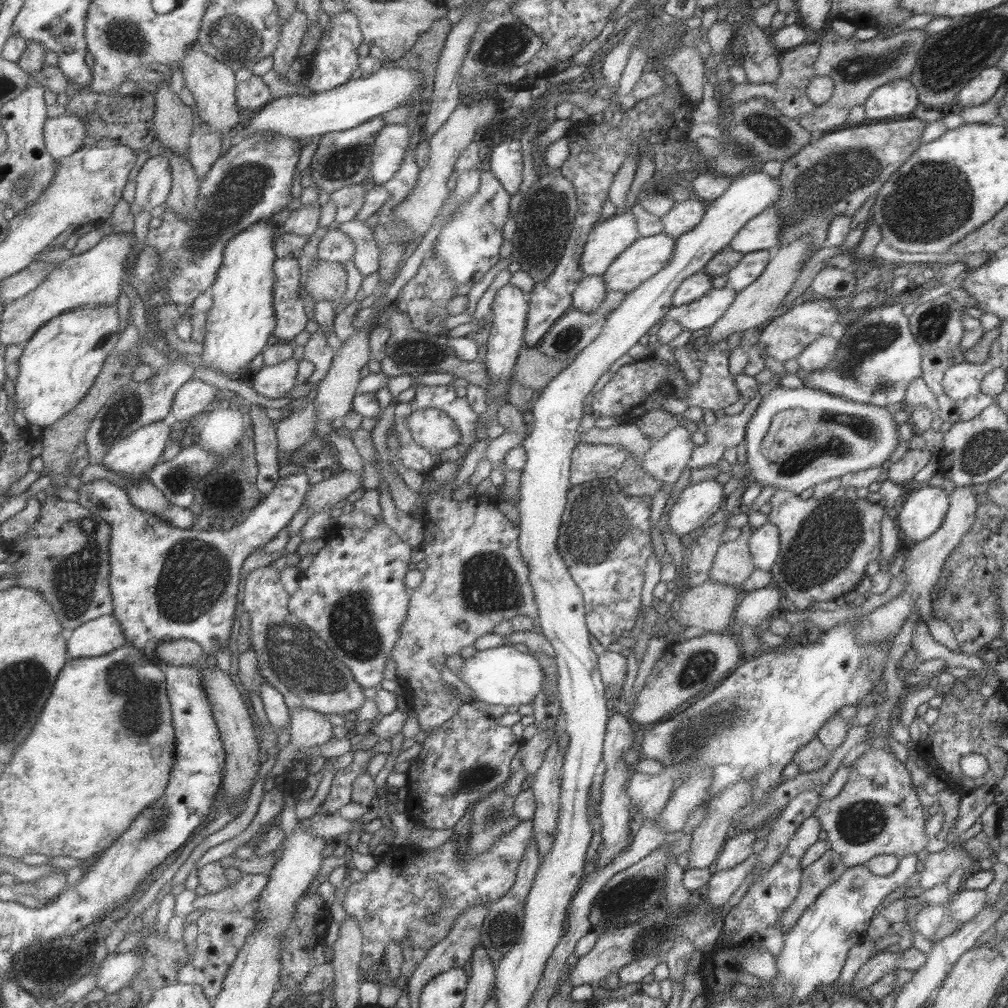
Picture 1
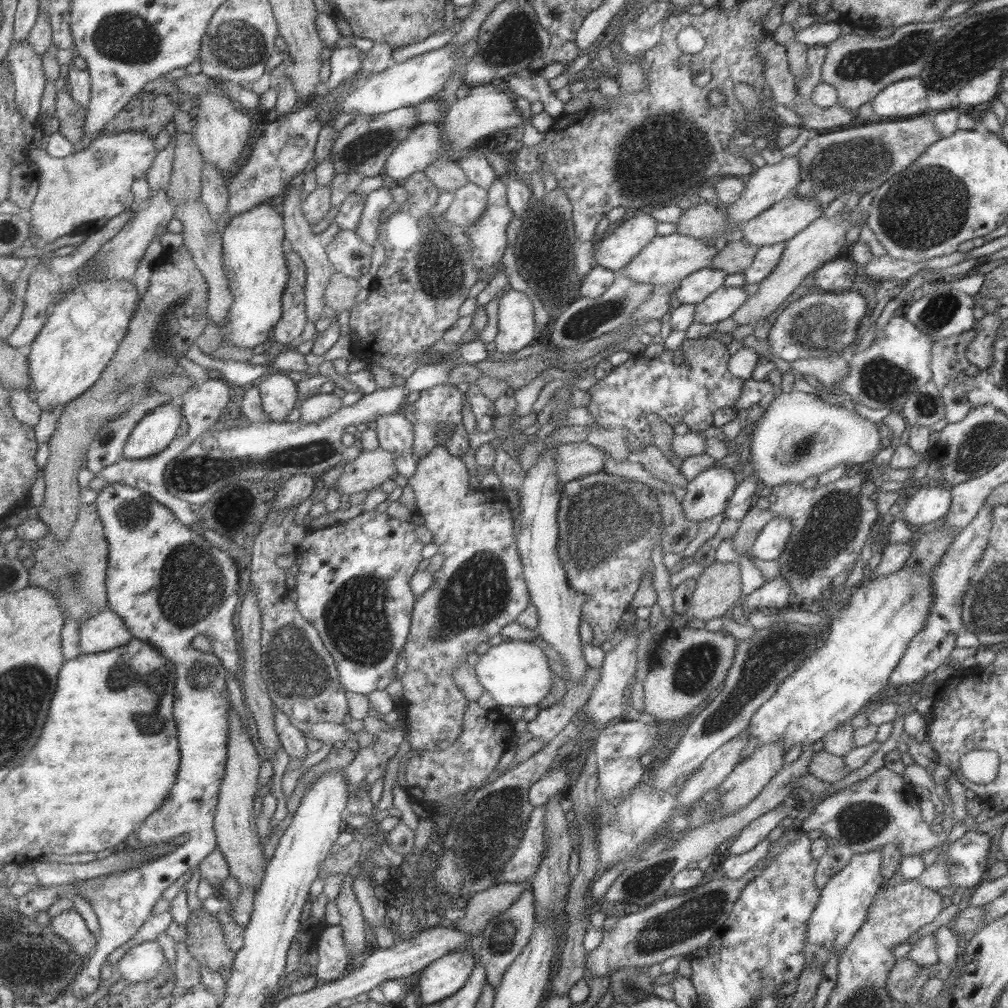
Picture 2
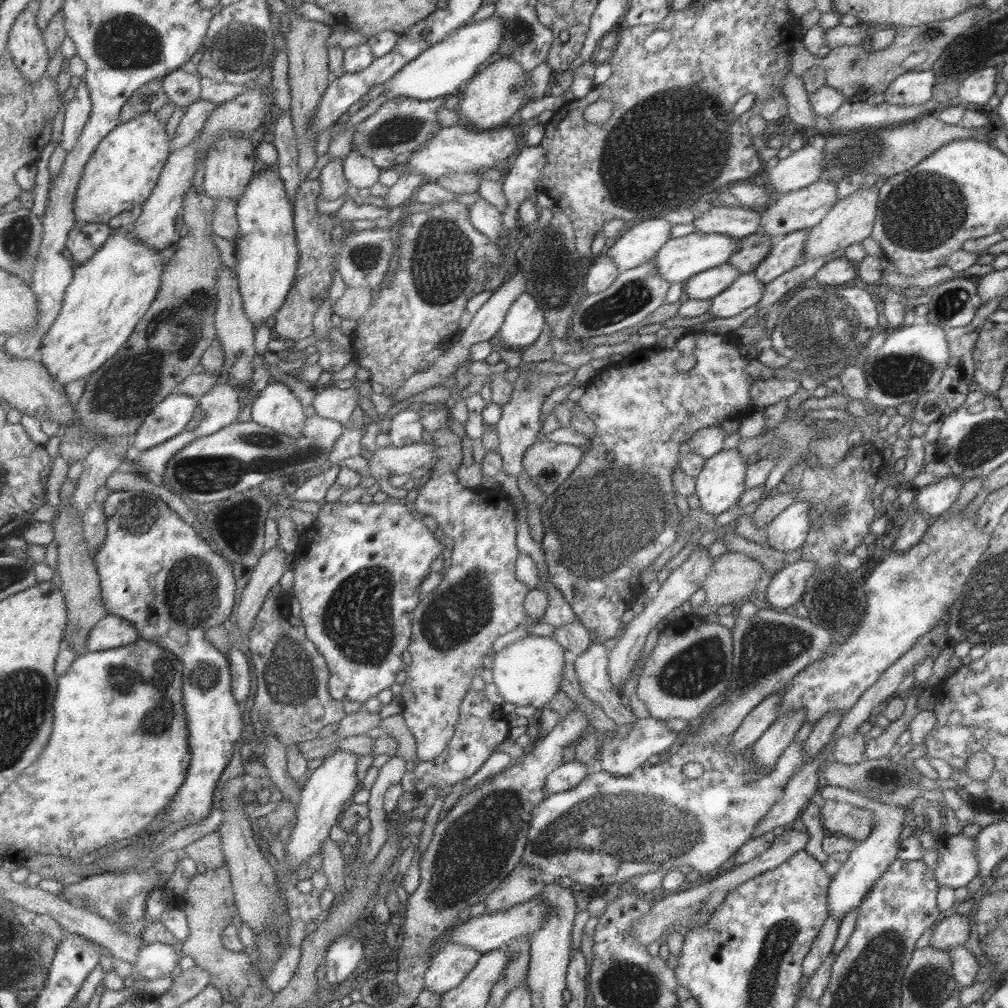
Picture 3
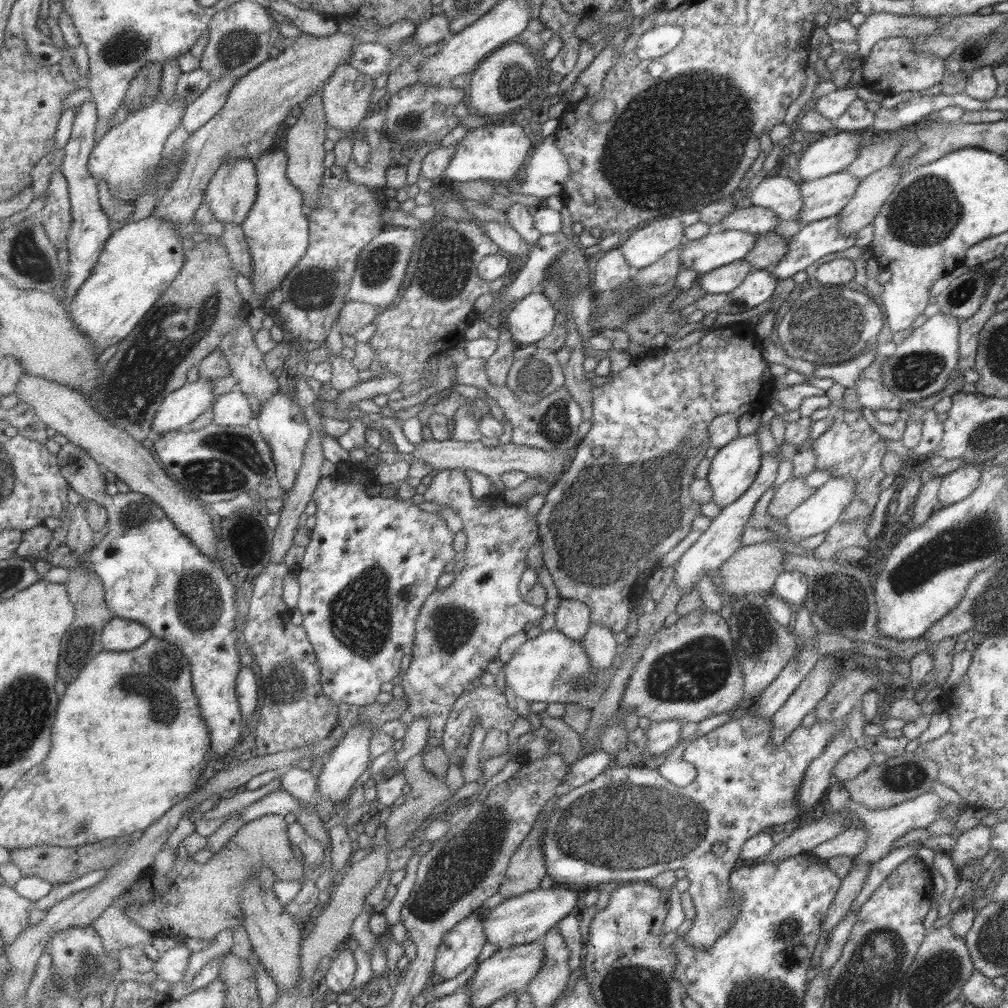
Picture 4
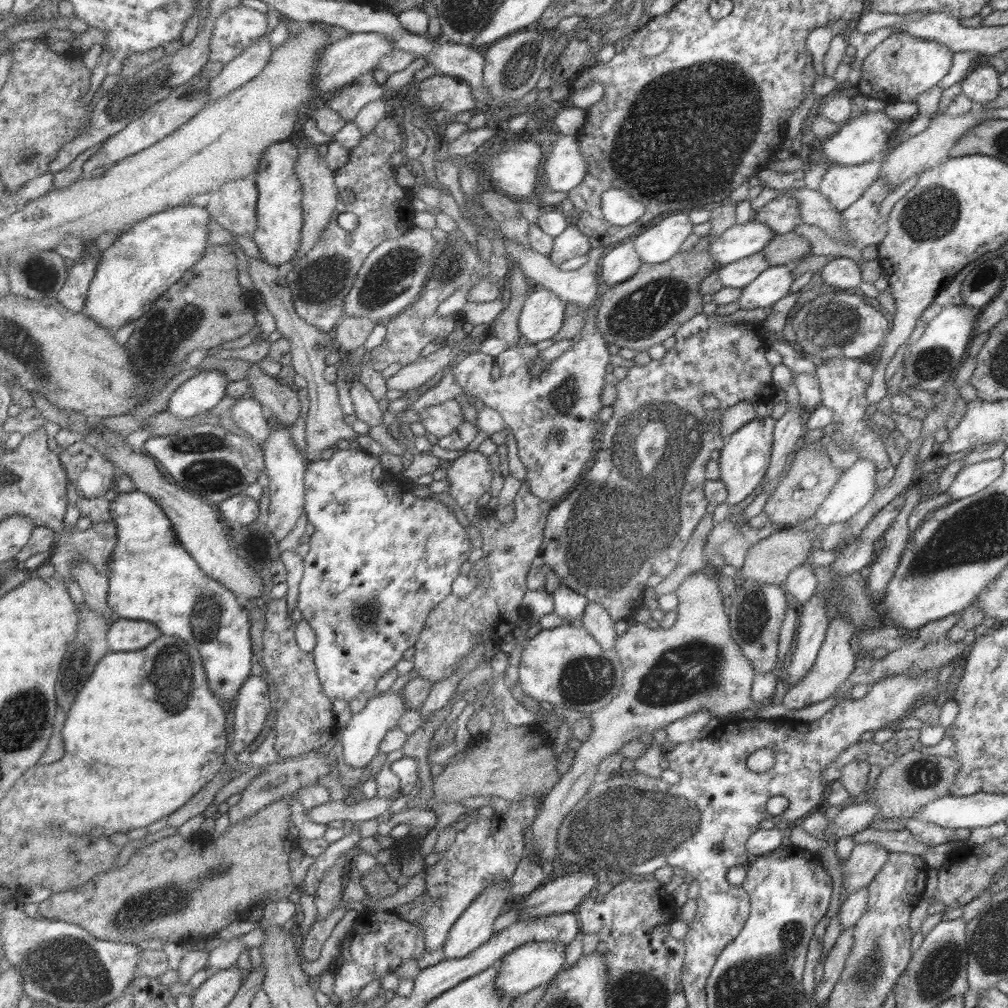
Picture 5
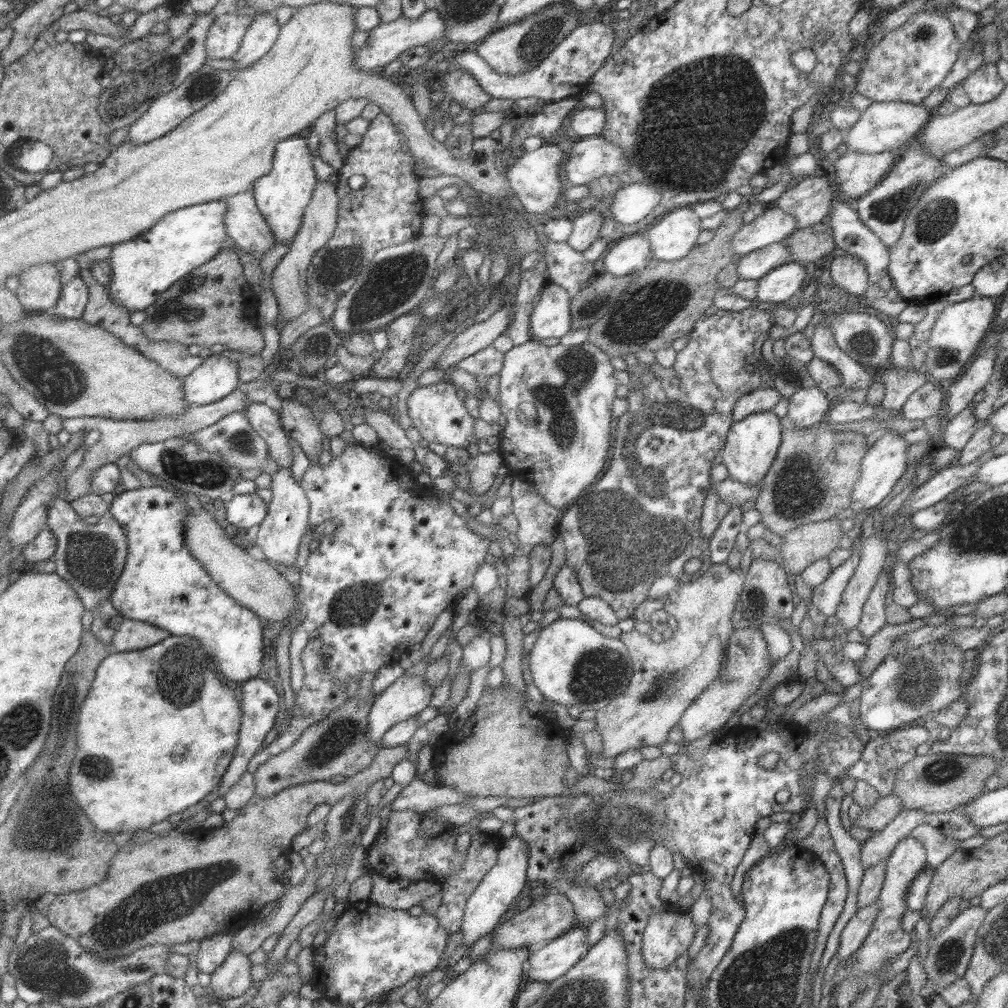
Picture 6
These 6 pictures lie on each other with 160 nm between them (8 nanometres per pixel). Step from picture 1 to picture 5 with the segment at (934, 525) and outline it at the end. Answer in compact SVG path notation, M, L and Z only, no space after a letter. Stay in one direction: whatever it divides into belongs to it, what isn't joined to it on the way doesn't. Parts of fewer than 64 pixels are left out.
M1001 458L965 465L957 473L946 492L953 501L971 496L993 483L1002 473L1002 469L1003 460Z

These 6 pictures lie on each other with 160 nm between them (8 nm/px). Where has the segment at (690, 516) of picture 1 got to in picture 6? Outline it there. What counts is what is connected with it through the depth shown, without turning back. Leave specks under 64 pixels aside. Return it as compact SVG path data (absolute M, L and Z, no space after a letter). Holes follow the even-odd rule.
M771 411L755 412L741 420L732 421L725 442L720 448L721 464L728 476L743 485L757 485L767 474L781 440L780 419ZM732 506L708 538L709 558L712 564L725 563L742 528L741 515L739 507Z

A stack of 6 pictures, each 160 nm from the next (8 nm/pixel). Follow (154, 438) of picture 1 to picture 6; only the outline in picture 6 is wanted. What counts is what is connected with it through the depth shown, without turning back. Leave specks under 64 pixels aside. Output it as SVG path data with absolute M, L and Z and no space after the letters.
M211 355L181 380L187 406L210 404L237 389L237 362L223 356Z

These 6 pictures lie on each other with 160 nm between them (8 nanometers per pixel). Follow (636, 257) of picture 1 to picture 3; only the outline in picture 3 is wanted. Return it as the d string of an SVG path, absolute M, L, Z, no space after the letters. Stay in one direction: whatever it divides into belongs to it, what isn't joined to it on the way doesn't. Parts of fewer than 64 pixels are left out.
M695 231L686 236L670 238L651 259L654 260L656 273L669 284L683 283L694 274L727 262L730 255L738 249L738 243L738 240L724 234L705 234Z

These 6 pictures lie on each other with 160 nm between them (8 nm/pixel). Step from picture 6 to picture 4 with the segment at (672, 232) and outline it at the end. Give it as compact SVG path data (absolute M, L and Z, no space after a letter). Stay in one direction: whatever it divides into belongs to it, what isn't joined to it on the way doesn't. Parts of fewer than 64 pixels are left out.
M678 217L651 220L635 228L635 233L628 235L625 242L619 247L619 250L632 270L649 266L656 260L659 260L668 250L686 241L683 235L684 228Z

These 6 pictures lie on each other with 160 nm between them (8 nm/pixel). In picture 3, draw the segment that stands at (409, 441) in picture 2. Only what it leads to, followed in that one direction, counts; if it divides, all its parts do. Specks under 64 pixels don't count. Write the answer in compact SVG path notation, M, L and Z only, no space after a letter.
M404 409L393 415L386 434L389 437L390 444L394 446L403 446L421 441L423 427L419 422L419 413Z

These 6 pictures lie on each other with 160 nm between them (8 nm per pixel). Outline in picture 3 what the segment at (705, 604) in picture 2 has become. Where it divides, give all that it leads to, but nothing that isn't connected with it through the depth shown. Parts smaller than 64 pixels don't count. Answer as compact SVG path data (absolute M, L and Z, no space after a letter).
M727 551L715 557L714 563L703 579L705 604L711 608L737 605L755 591L755 584L763 574L764 566L747 553Z

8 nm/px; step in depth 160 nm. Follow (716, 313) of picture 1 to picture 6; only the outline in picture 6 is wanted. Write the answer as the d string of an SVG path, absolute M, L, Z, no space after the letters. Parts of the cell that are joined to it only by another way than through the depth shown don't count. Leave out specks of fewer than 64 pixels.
M790 260L758 278L756 300L759 300L760 304L790 302L799 295L803 280L805 280L804 264Z

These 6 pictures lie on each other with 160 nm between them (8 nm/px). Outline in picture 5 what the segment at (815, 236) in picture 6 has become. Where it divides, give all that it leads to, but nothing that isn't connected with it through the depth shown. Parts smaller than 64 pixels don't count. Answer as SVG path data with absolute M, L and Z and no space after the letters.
M791 231L785 234L775 234L761 252L771 266L795 265L811 254L811 243Z

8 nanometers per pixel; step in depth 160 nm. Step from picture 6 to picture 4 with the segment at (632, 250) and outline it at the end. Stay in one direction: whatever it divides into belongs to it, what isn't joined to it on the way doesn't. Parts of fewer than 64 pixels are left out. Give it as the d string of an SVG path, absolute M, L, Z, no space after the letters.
M619 248L605 251L602 255L598 255L592 263L593 273L593 291L598 293L605 293L620 288L632 276L632 268L627 264L625 257L621 254Z

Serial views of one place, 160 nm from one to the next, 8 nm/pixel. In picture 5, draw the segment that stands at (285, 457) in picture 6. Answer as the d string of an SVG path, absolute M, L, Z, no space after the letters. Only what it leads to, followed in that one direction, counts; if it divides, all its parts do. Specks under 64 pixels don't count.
M241 397L241 400L232 406L226 413L234 421L237 427L253 436L256 440L264 442L272 433L272 420L253 399Z

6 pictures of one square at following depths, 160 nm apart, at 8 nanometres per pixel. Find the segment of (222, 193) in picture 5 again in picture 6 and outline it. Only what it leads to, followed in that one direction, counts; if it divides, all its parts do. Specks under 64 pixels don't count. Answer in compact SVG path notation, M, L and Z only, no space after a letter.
M251 190L233 194L226 202L226 236L238 250L259 260L273 245L274 238L265 219L257 210Z

